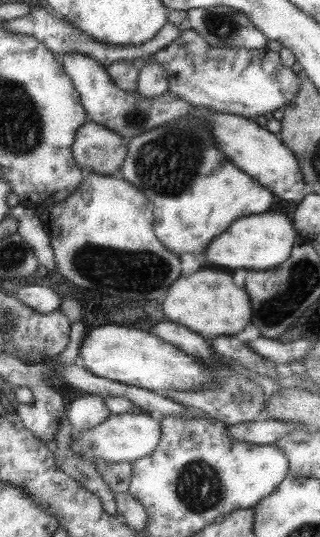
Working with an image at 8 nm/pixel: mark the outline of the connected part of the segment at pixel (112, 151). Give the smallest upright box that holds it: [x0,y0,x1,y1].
[72,122,128,176]

